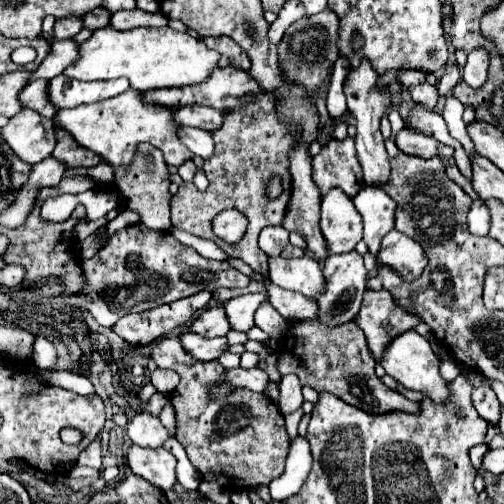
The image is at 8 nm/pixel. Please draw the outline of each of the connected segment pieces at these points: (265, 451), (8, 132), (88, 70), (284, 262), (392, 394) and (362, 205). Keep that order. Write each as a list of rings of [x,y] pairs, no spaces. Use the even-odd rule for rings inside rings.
[[[177,336],[157,340],[151,358],[159,368],[171,368],[181,376],[179,386],[169,394],[177,416],[177,440],[205,482],[219,482],[225,484],[227,492],[235,492],[235,488],[269,484],[283,474],[289,438],[284,416],[275,402],[245,388],[231,392],[229,398],[209,400],[207,390],[221,380],[223,368],[219,368],[217,362],[199,362],[183,352]],[[239,414],[247,414],[247,418],[241,422]]]
[[[21,110],[1,128],[1,138],[27,164],[37,164],[51,156],[55,148],[53,120],[41,118],[33,110]]]
[[[111,26],[99,28],[79,46],[79,58],[63,70],[75,80],[113,80],[127,78],[131,88],[141,92],[155,88],[173,88],[203,82],[217,68],[219,54],[209,50],[203,40],[171,28],[131,28],[117,32]]]
[[[271,258],[269,260],[269,278],[273,284],[285,290],[301,292],[309,300],[317,300],[323,292],[323,268],[315,258]]]
[[[317,320],[289,322],[287,336],[279,348],[277,370],[281,376],[297,374],[301,386],[311,386],[317,392],[331,392],[343,402],[361,408],[369,414],[383,414],[391,410],[417,412],[419,404],[407,400],[403,394],[387,388],[375,374],[375,358],[367,346],[363,330],[357,324],[343,324],[339,328],[327,328]],[[287,354],[291,364],[287,364]],[[289,366],[289,372],[287,372]]]
[[[361,188],[353,203],[359,214],[365,216],[365,244],[369,254],[377,258],[383,236],[395,226],[395,200],[381,188]]]

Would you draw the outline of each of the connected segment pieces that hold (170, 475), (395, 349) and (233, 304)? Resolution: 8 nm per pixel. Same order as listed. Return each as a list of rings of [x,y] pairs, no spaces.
[[[131,446],[127,450],[127,466],[133,474],[143,476],[153,486],[161,488],[163,492],[171,490],[175,484],[175,464],[177,458],[165,448],[139,448]]]
[[[407,330],[407,332],[395,336],[395,340],[391,340],[391,344],[387,344],[387,348],[383,350],[379,364],[385,368],[385,372],[389,376],[399,380],[405,388],[421,390],[433,402],[445,402],[449,396],[447,382],[439,374],[439,358],[433,354],[429,342],[421,334],[417,334],[415,330]]]
[[[247,294],[247,296],[227,300],[223,304],[223,310],[227,312],[227,320],[231,324],[231,330],[247,332],[253,326],[253,312],[265,300],[267,300],[267,294]]]

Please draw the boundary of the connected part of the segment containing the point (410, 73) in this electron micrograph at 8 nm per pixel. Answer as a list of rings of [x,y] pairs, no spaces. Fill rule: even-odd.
[[[403,70],[397,80],[403,84],[403,86],[413,86],[413,84],[419,84],[419,82],[425,82],[425,72],[423,70]]]

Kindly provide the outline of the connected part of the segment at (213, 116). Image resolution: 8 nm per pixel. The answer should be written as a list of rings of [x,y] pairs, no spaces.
[[[191,106],[191,108],[173,108],[175,124],[179,126],[197,126],[203,130],[215,130],[221,126],[221,112],[207,106]]]

